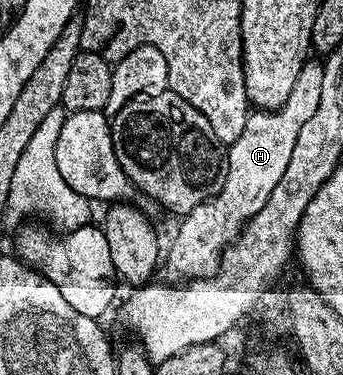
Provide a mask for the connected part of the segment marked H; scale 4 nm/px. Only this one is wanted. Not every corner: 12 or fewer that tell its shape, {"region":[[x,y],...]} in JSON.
{"region":[[307,59],[284,106],[249,113],[225,149],[216,195],[181,217],[164,268],[217,274],[222,253],[272,198],[323,61]]}

